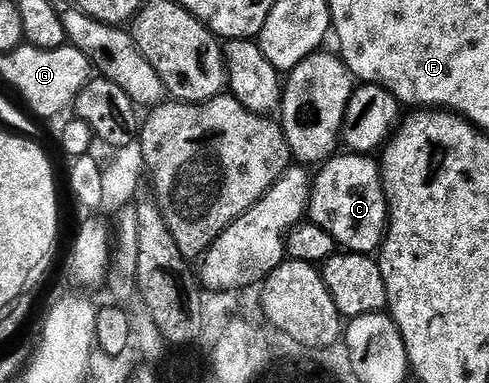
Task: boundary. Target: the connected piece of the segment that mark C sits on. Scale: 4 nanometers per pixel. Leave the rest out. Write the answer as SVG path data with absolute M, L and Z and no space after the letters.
M342 152L331 156L321 163L319 174L315 173L310 187L309 221L315 222L324 232L338 241L343 251L351 254L377 255L382 249L388 225L388 199L382 183L382 168L373 157L357 152Z

